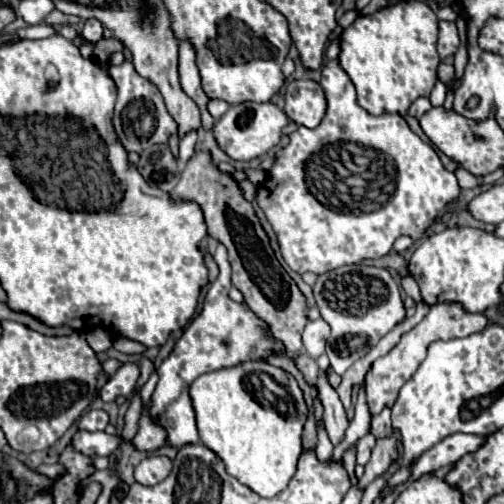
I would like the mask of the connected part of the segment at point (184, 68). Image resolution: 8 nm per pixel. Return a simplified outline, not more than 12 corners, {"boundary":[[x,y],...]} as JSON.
{"boundary":[[179,43],[179,79],[183,91],[199,103],[203,127],[215,119],[207,111],[207,95],[199,83],[193,45]]}

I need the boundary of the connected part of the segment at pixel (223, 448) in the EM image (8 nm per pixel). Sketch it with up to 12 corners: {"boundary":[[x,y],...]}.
{"boundary":[[263,361],[191,383],[199,439],[261,497],[275,497],[303,451],[305,403],[261,407],[243,377]]}

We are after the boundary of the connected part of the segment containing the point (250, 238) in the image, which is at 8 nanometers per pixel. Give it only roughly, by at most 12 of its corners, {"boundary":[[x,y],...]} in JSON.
{"boundary":[[209,151],[173,191],[203,207],[233,287],[309,387],[333,445],[349,425],[301,343],[305,297],[269,253],[253,205]]}

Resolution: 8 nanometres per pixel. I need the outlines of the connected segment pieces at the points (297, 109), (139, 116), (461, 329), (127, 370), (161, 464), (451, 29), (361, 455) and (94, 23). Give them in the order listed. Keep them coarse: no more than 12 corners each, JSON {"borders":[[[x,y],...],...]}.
{"borders":[[[295,79],[285,91],[285,113],[317,127],[327,109],[323,87]],[[125,61],[115,131],[127,151],[167,143],[177,123],[159,89]],[[457,303],[431,305],[365,379],[373,415],[395,403],[429,343],[483,331]],[[125,363],[99,391],[103,401],[129,397],[139,367]],[[151,455],[135,469],[141,485],[157,485],[171,472],[169,457]],[[439,23],[439,57],[455,55],[459,33],[455,23]],[[371,433],[357,443],[357,463],[367,463],[375,447]],[[87,19],[81,35],[89,43],[103,37],[103,25]]]}

